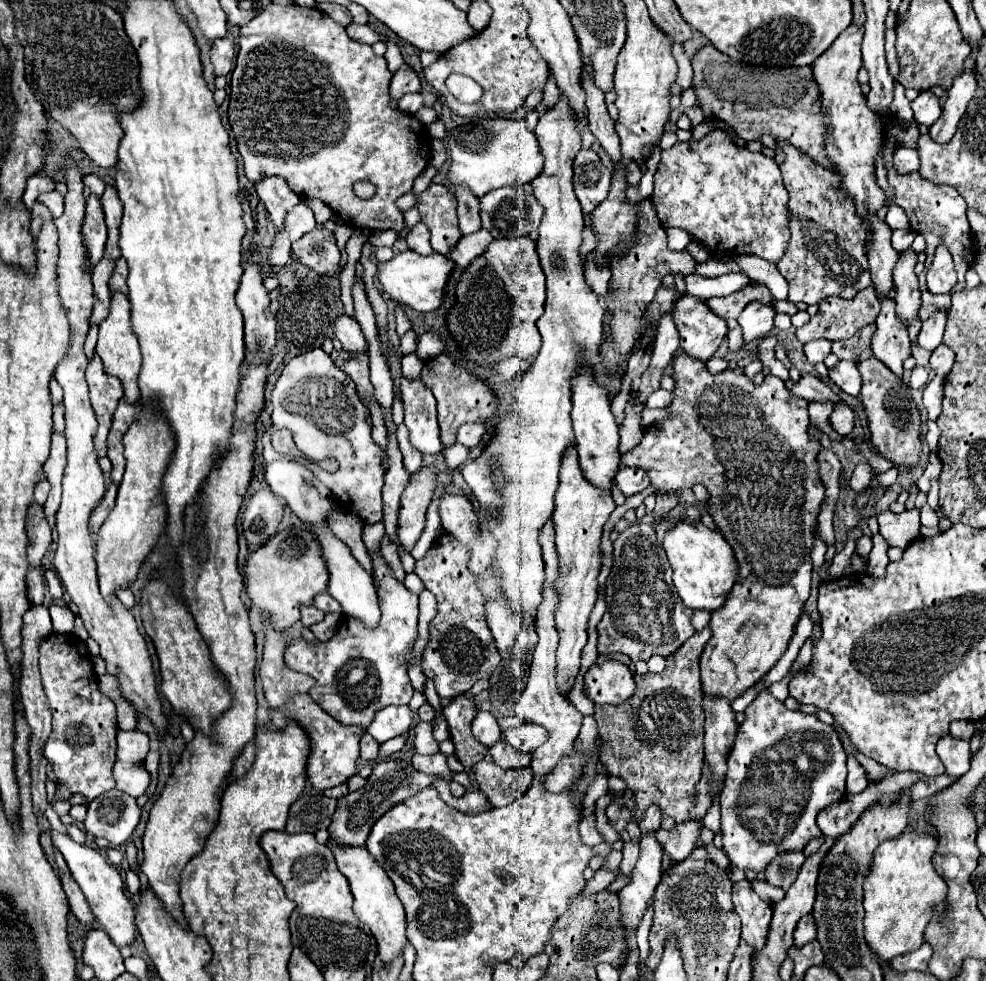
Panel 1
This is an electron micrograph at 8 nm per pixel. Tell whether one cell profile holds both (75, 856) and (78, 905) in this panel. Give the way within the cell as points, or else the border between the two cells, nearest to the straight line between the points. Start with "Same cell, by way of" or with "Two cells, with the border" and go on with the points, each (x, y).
Two cells, with the border (55, 849), (62, 853), (72, 878), (88, 901), (88, 906), (94, 915), (97, 925)

